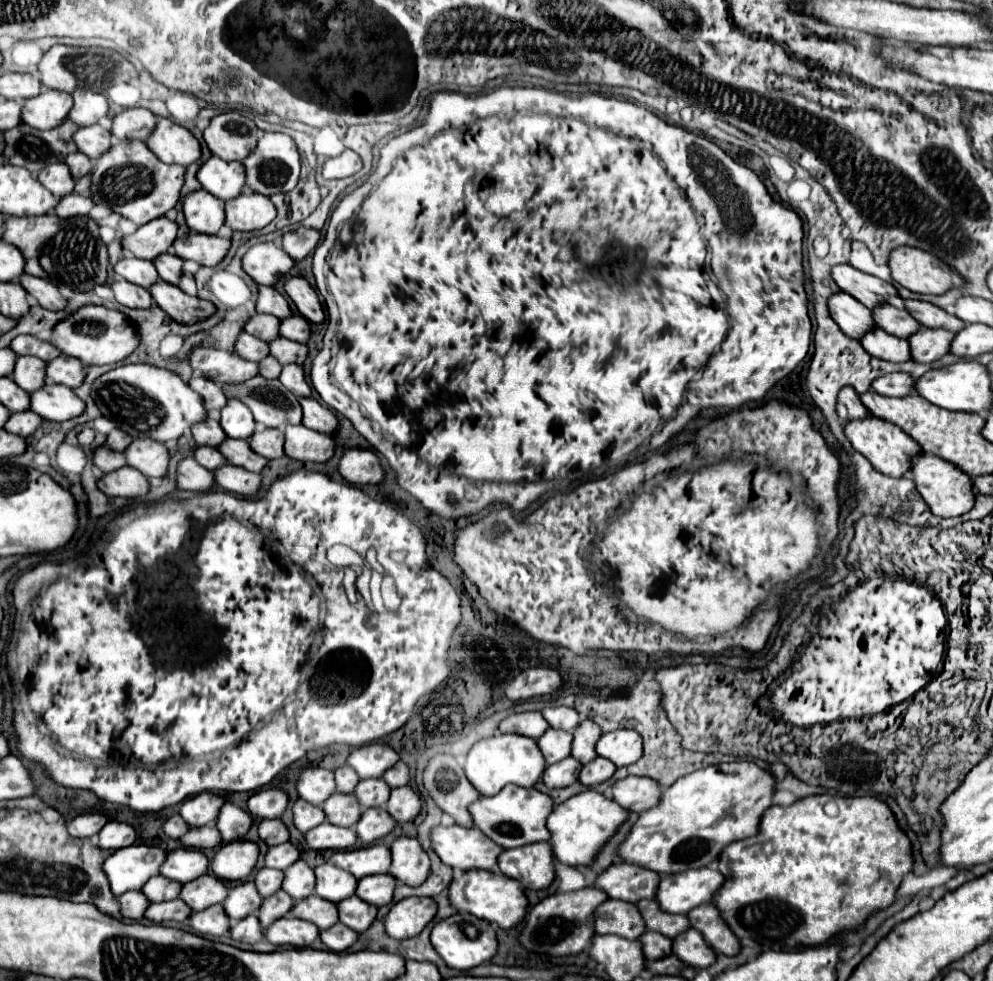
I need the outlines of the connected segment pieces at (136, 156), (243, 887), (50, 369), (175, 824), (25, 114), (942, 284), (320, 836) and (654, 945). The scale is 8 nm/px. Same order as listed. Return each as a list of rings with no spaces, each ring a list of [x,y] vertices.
[[[120,140],[94,160],[90,172],[90,192],[96,204],[112,208],[116,214],[142,226],[154,218],[164,216],[176,206],[184,182],[184,168],[160,162],[142,140]]]
[[[240,882],[238,886],[228,890],[228,896],[222,902],[222,906],[224,906],[226,916],[232,922],[236,922],[236,920],[240,920],[252,912],[258,912],[260,902],[262,902],[262,898],[256,892],[254,882]]]
[[[58,356],[46,362],[46,382],[78,388],[84,380],[84,364],[72,356]]]
[[[174,814],[172,818],[168,818],[168,820],[162,824],[162,832],[164,832],[166,836],[174,838],[174,840],[178,840],[188,828],[190,828],[190,826],[184,824],[184,820],[182,820],[178,814]]]
[[[44,90],[40,96],[22,100],[22,122],[32,128],[56,128],[72,108],[68,92]]]
[[[894,248],[888,266],[892,282],[918,294],[942,294],[962,284],[962,278],[950,266],[920,248]]]
[[[322,822],[320,826],[308,830],[304,838],[312,850],[348,850],[358,842],[358,836],[352,832],[352,828],[340,828],[330,822]]]
[[[646,930],[640,936],[640,942],[642,942],[642,952],[644,952],[646,960],[658,960],[658,958],[664,958],[664,956],[672,954],[672,940],[658,934],[658,932],[648,932]]]

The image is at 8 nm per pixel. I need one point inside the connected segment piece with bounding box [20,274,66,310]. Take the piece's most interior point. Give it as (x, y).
(47, 294)

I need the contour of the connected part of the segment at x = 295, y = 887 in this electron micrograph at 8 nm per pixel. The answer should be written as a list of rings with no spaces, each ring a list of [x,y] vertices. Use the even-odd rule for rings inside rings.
[[[298,860],[284,870],[282,890],[286,890],[294,900],[302,900],[314,892],[314,882],[314,870],[304,860]]]

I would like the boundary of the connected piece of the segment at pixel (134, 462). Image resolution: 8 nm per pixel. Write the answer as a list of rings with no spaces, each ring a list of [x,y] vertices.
[[[134,438],[124,450],[124,458],[128,466],[140,470],[146,476],[162,478],[166,474],[168,450],[164,448],[164,444],[150,438]]]

